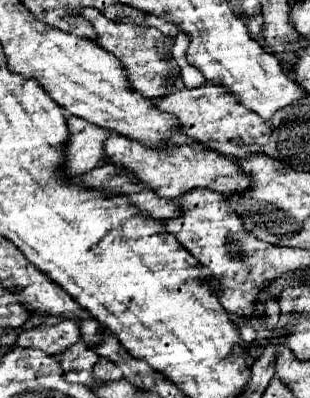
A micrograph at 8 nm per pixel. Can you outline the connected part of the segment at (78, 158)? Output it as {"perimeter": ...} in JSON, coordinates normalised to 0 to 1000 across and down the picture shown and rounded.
{"perimeter":[[[242,291],[216,296],[216,317],[223,317],[223,357],[210,357],[203,372],[203,387],[216,387],[216,402],[197,417],[203,437],[248,442],[332,412],[339,407],[332,357],[352,342],[352,327]]]}

